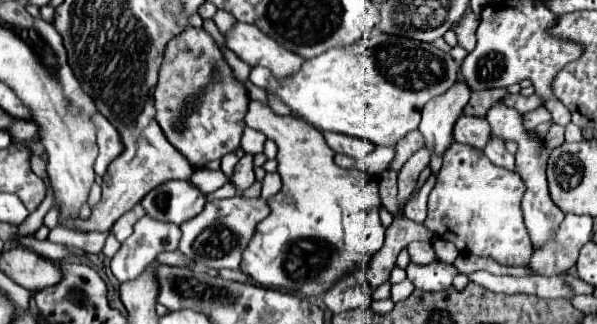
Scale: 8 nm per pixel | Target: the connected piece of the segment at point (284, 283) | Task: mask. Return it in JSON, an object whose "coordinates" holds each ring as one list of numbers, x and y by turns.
{"coordinates":[[250,101,246,125,262,131,278,145,276,161,278,173,282,177,282,189,268,201,270,215,258,223,254,237,242,253,240,269,260,287,286,289,302,297,322,297,322,293,326,293,334,281,340,281,346,273,354,273,358,265,368,265,370,257,374,257,374,253,378,253,384,245,386,227,378,217,378,183,372,177,366,177,362,185,350,183,348,169,342,169,334,163,334,151,326,145,322,133,298,117,280,117,274,115,268,105]]}

